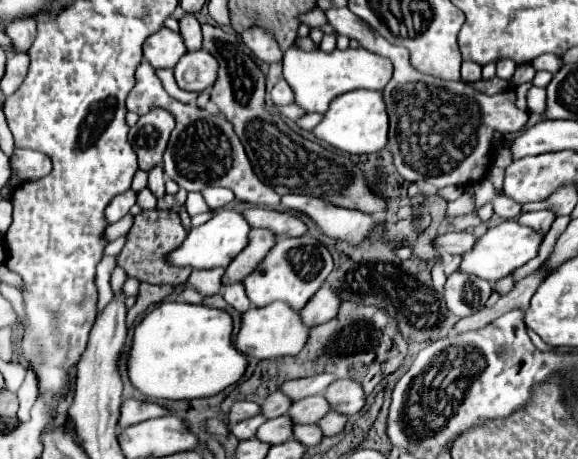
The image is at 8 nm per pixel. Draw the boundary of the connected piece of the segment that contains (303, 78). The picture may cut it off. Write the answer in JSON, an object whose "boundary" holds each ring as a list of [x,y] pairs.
{"boundary":[[[291,45],[283,57],[283,77],[295,91],[295,103],[307,113],[325,113],[333,97],[355,89],[373,89],[381,91],[393,75],[393,65],[387,57],[375,55],[363,47],[357,49],[333,49],[331,53],[323,51],[303,51],[299,45]]]}

